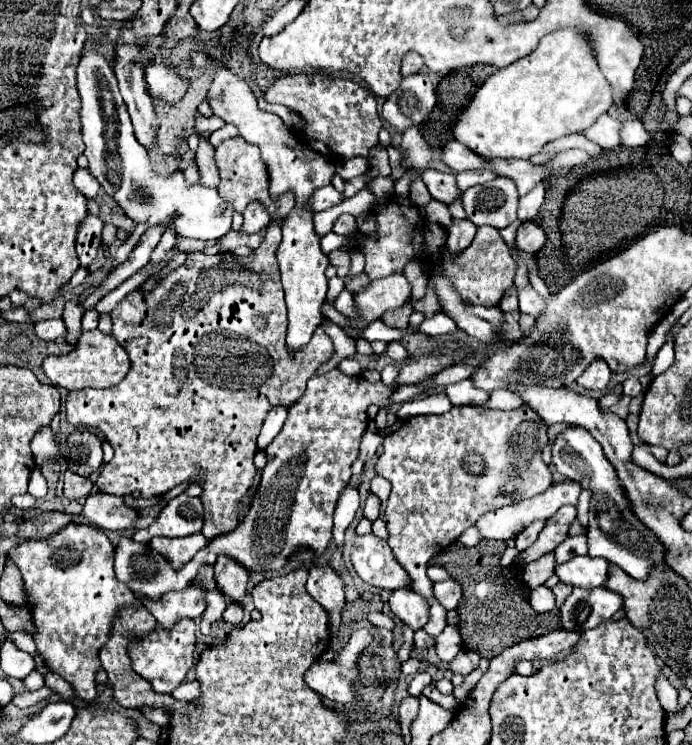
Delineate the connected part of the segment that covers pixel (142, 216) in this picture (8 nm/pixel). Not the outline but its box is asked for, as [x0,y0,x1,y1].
[76,49,230,241]

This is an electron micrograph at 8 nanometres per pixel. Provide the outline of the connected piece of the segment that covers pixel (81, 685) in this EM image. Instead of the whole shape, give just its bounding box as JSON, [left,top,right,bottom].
[8,521,140,703]

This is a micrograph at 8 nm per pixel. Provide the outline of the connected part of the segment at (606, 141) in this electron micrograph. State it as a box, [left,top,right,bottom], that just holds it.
[584,115,620,149]

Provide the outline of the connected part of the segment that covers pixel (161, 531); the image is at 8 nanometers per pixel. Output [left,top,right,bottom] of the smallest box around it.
[134,493,202,543]

